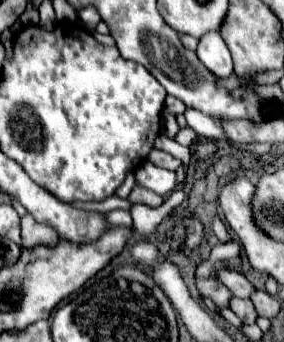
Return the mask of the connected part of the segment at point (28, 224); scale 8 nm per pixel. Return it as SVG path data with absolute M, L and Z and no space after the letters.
M30 214L22 218L22 246L34 248L34 246L56 246L58 234L50 230L50 226L42 226L40 222L34 222Z

